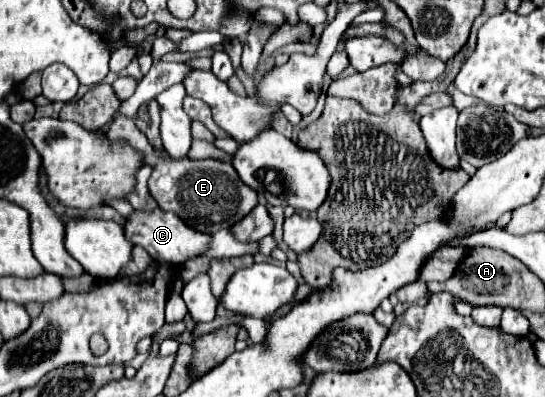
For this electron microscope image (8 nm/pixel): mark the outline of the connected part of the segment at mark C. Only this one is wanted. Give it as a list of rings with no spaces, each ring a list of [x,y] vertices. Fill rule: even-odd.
[[[163,209],[133,211],[125,219],[123,229],[125,229],[125,237],[129,237],[129,241],[133,245],[141,245],[155,261],[167,261],[173,265],[179,265],[179,263],[185,263],[189,259],[199,257],[209,245],[209,235],[197,233],[195,229],[189,229],[175,213],[169,213]]]

